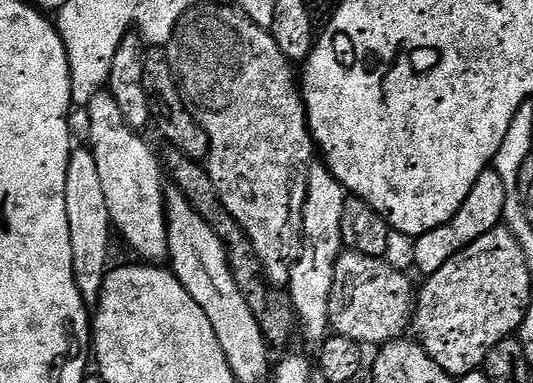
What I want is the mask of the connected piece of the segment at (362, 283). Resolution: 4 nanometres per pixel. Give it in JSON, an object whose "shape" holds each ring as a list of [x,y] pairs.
{"shape":[[[344,251],[338,256],[328,303],[330,329],[363,347],[381,347],[399,340],[412,325],[416,285],[410,279],[383,258]]]}

